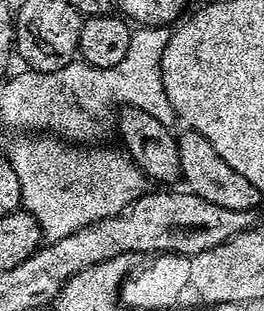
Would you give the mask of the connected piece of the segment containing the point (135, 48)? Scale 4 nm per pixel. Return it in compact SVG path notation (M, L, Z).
M140 26L133 29L130 48L126 48L126 56L114 68L95 70L87 62L77 60L66 64L64 74L56 72L56 123L50 127L51 133L68 140L77 139L78 134L92 138L103 132L103 118L121 106L137 106L150 112L154 120L162 120L164 126L171 127L177 116L164 95L160 75L162 52L171 35L168 26Z

